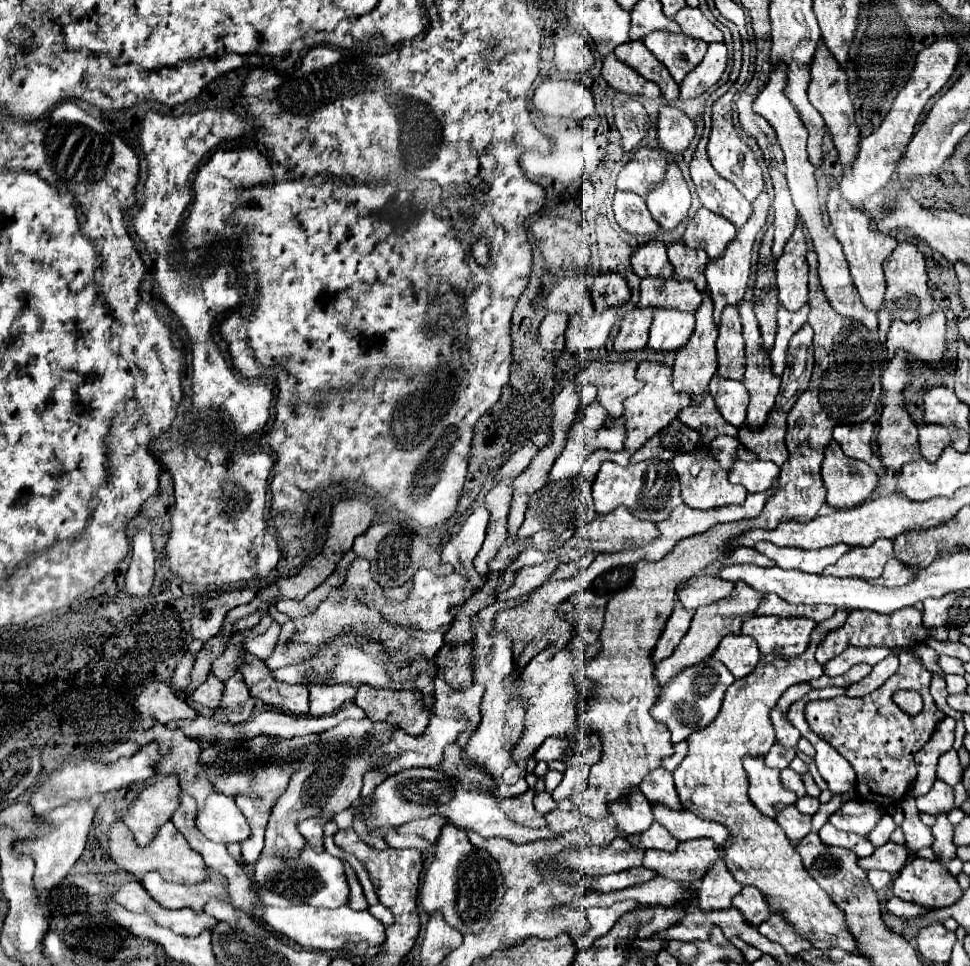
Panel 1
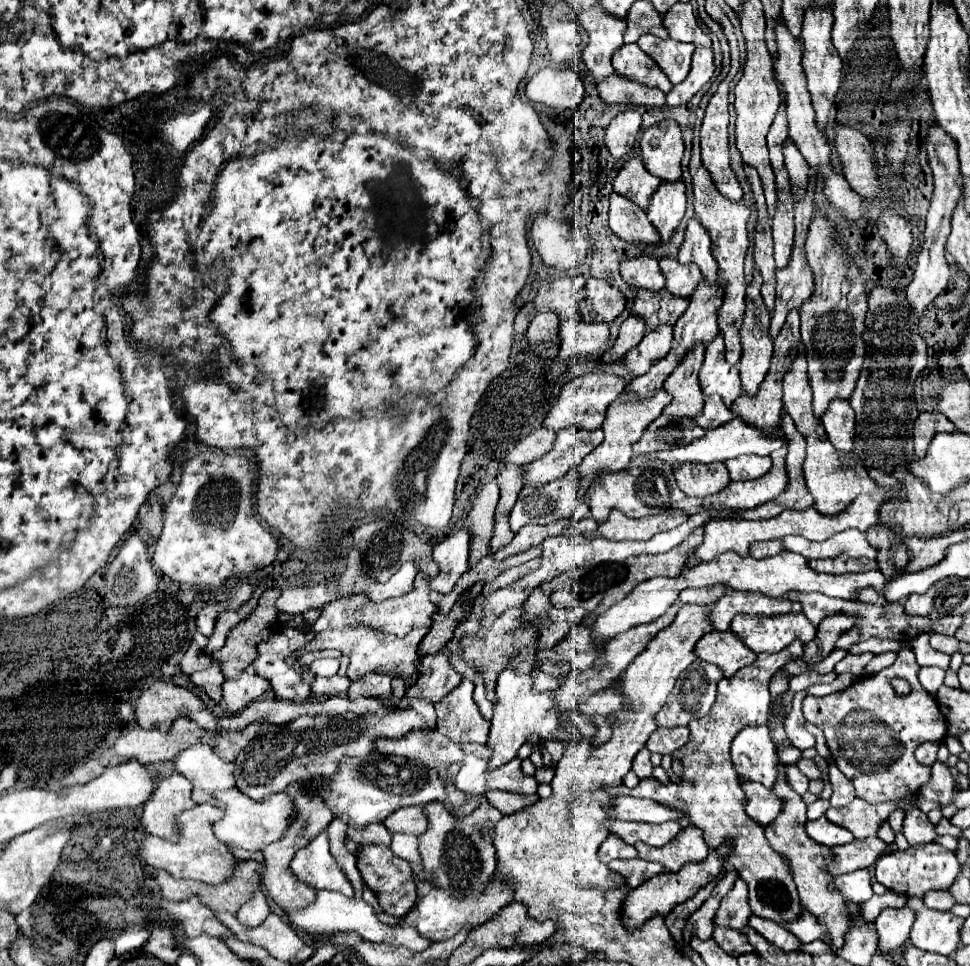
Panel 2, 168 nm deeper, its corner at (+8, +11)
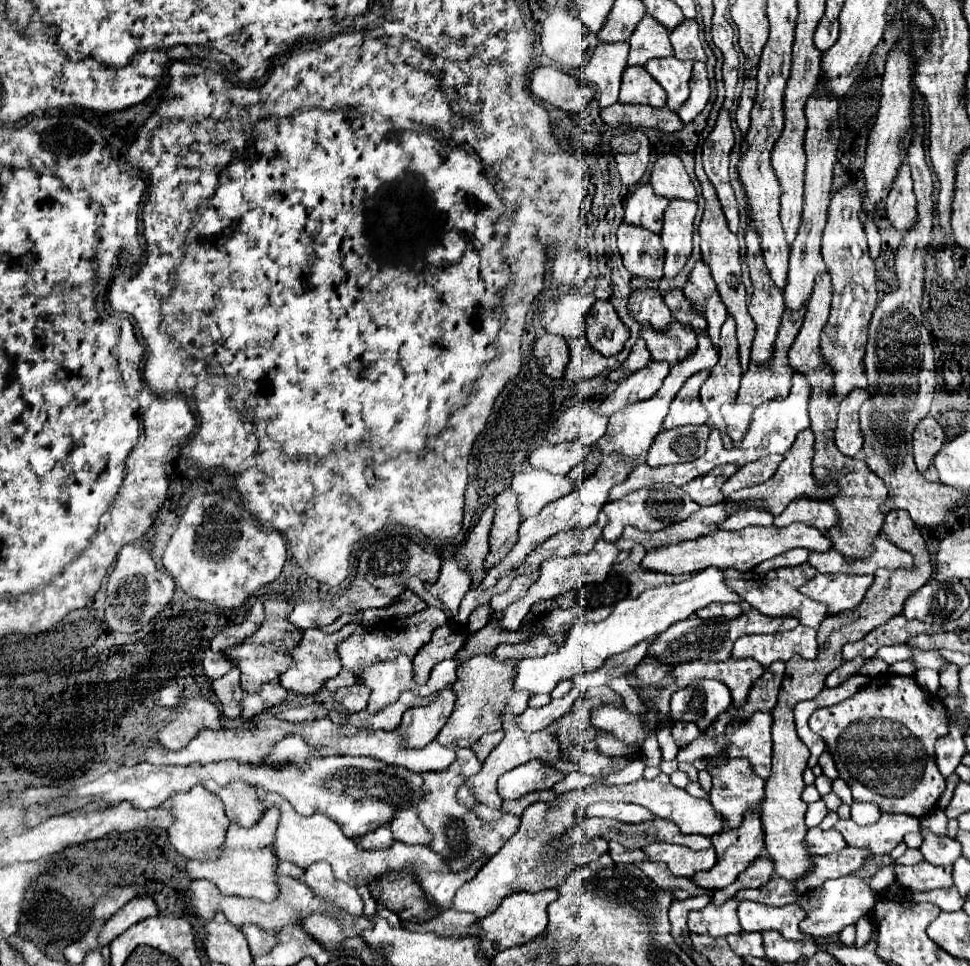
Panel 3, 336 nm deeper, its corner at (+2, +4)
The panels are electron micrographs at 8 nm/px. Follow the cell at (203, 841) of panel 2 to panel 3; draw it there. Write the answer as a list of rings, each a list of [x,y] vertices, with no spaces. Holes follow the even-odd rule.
[[[270,807],[262,821],[258,825],[244,829],[236,823],[230,825],[226,843],[222,847],[222,855],[216,861],[188,861],[186,873],[192,879],[208,879],[218,885],[218,889],[226,895],[238,895],[238,897],[256,897],[262,901],[274,901],[280,893],[278,889],[278,857],[274,851],[274,839],[276,839],[276,827],[280,823],[280,809]]]

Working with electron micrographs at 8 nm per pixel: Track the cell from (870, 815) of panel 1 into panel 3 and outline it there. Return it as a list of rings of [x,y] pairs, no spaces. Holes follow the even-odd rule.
[[[884,813],[876,825],[858,827],[852,819],[840,819],[836,829],[842,833],[848,847],[866,849],[872,855],[886,855],[902,841],[908,831],[918,831],[918,819],[902,813]]]

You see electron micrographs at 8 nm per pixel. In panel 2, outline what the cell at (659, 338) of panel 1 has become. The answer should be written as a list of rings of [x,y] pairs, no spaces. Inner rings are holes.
[[[660,324],[654,330],[648,330],[642,340],[638,342],[638,346],[634,346],[632,350],[628,350],[628,354],[624,356],[624,364],[632,370],[634,376],[640,376],[644,372],[648,372],[648,368],[664,358],[668,354],[672,346],[672,326],[670,324]]]

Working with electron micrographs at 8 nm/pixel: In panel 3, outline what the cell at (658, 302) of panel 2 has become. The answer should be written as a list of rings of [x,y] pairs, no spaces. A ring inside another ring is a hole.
[[[674,321],[670,323],[670,331],[666,331],[666,335],[654,335],[650,327],[642,327],[640,337],[646,341],[652,361],[664,361],[668,365],[676,365],[686,359],[698,345],[696,335],[690,335],[686,327],[678,327]]]

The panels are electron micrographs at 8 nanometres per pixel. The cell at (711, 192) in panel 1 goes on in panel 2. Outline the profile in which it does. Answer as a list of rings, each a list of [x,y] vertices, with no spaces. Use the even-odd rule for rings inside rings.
[[[692,154],[690,158],[690,176],[692,176],[692,186],[694,186],[694,212],[712,236],[712,254],[716,256],[716,262],[720,266],[720,282],[726,282],[722,306],[718,310],[718,328],[724,338],[726,346],[726,362],[728,364],[738,364],[740,360],[740,326],[742,326],[742,316],[744,316],[744,294],[746,294],[746,280],[744,280],[744,256],[748,248],[748,236],[746,236],[746,222],[750,218],[750,206],[746,202],[732,202],[726,196],[722,196],[712,182],[710,172],[704,168],[700,154]]]

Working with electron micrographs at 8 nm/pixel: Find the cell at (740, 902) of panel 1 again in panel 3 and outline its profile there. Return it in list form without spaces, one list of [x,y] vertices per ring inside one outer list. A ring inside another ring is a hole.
[[[726,901],[724,905],[708,903],[700,911],[690,911],[688,927],[692,933],[706,933],[712,937],[726,937],[730,933],[740,933],[736,907],[740,901]]]

